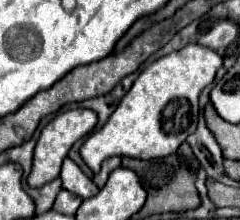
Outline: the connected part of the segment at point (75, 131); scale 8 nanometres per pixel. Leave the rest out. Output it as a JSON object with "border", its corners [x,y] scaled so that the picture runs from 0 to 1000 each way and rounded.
{"border":[[[321,491],[321,500],[279,500],[279,509],[254,509],[238,518],[179,591],[171,591],[171,618],[146,655],[146,700],[138,700],[138,773],[113,809],[113,836],[129,855],[163,855],[213,818],[229,818],[254,782],[254,736],[263,718],[279,709],[288,673],[329,636],[346,627],[354,609],[371,609],[404,564],[404,527],[396,509],[379,500],[354,500],[354,491]]]}

